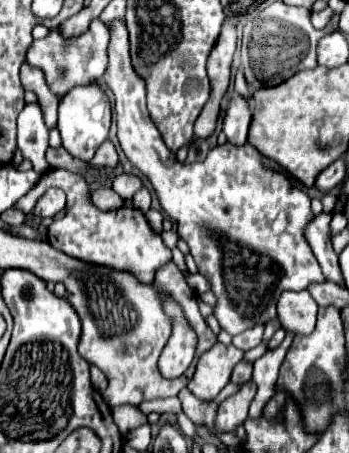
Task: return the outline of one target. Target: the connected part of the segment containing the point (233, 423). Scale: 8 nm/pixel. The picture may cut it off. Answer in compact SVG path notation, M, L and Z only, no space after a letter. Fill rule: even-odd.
M248 381L240 385L240 389L230 395L226 401L222 401L218 415L216 415L216 427L218 429L236 429L238 425L244 423L248 417L248 407L256 395L256 383Z

